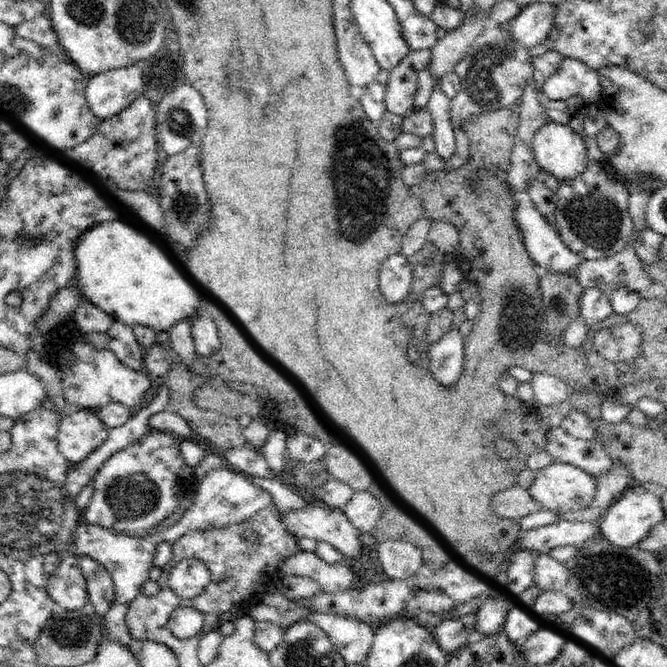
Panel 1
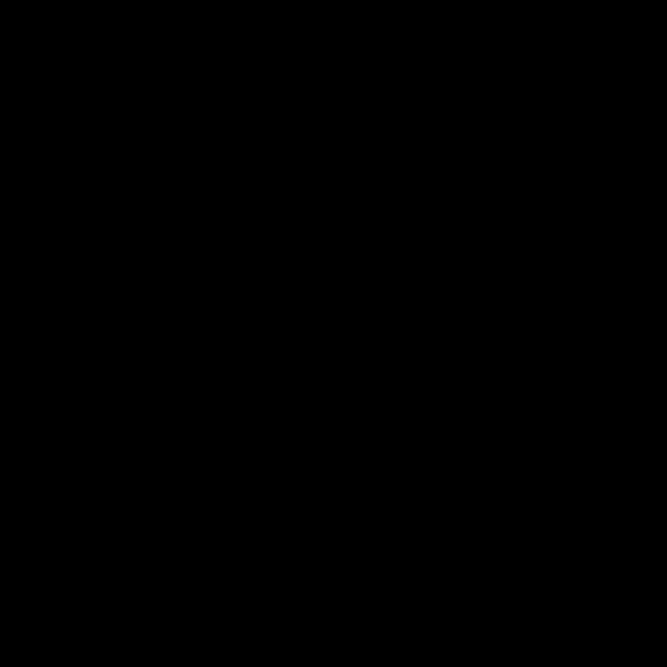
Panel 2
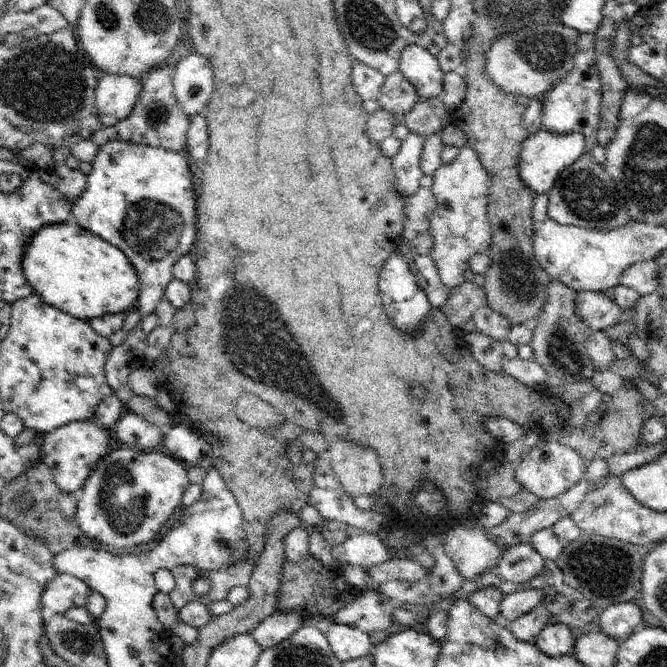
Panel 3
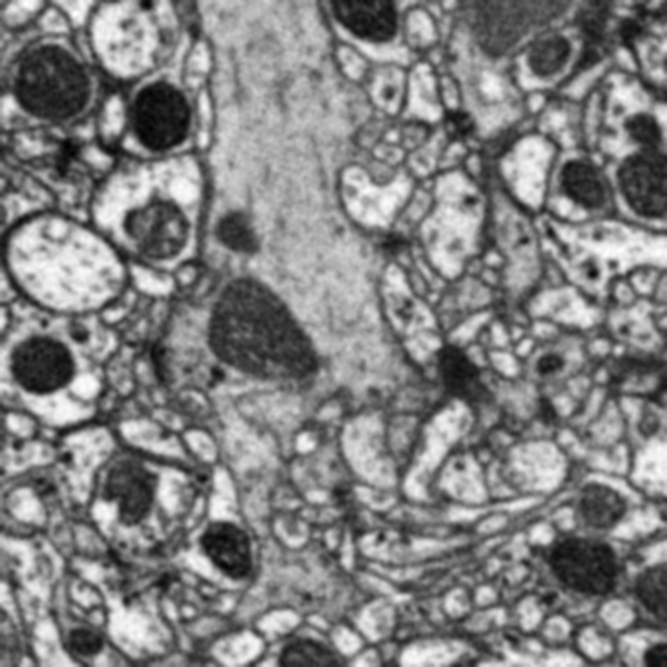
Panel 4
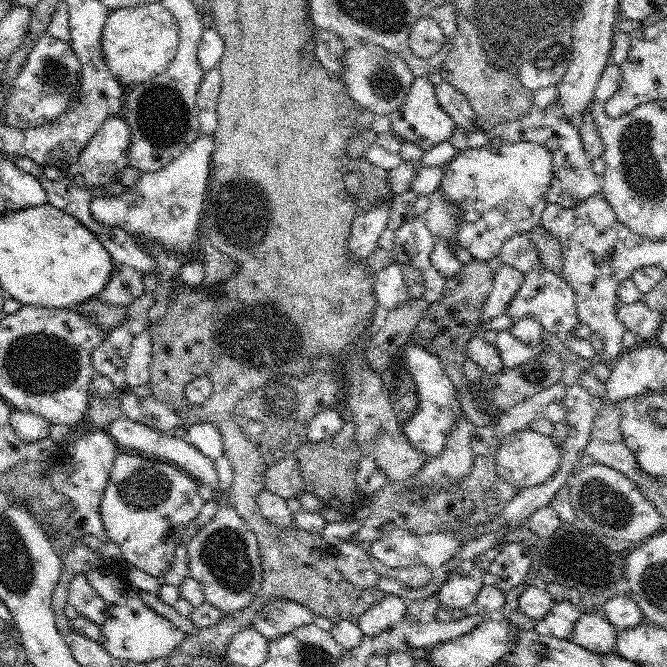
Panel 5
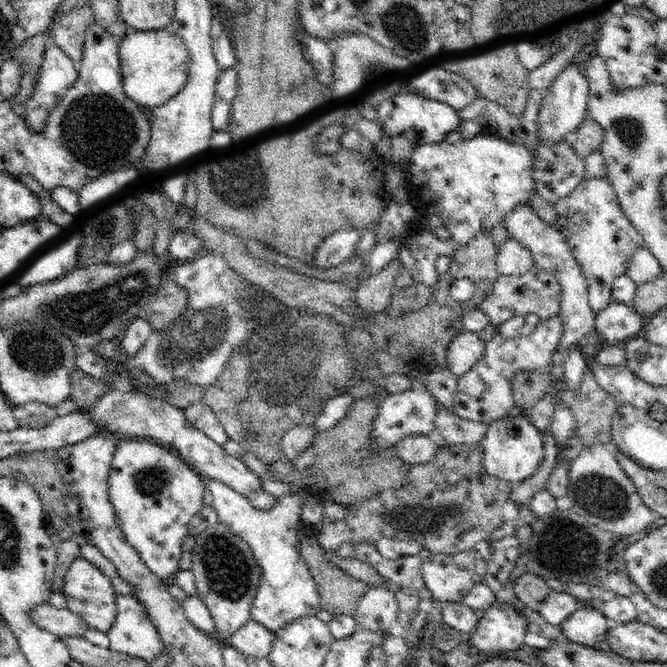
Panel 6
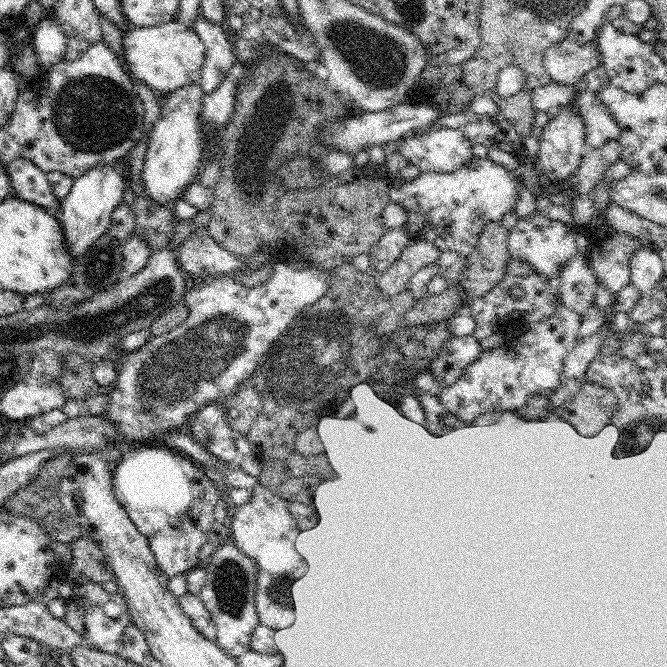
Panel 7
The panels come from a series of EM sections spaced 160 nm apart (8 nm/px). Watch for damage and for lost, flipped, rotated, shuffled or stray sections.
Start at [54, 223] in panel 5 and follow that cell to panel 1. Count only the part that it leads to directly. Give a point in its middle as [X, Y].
[139, 278]

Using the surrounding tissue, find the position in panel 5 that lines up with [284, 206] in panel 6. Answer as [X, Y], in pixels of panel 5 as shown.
[293, 223]

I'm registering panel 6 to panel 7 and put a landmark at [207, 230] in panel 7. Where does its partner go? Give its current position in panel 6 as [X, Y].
[197, 210]

